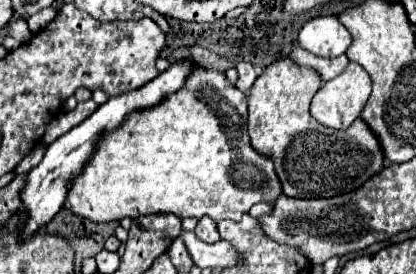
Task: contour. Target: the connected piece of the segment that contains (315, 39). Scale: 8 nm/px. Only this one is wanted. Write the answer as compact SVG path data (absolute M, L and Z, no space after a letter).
M318 16L302 26L298 42L316 56L336 58L346 52L352 36L336 16Z

